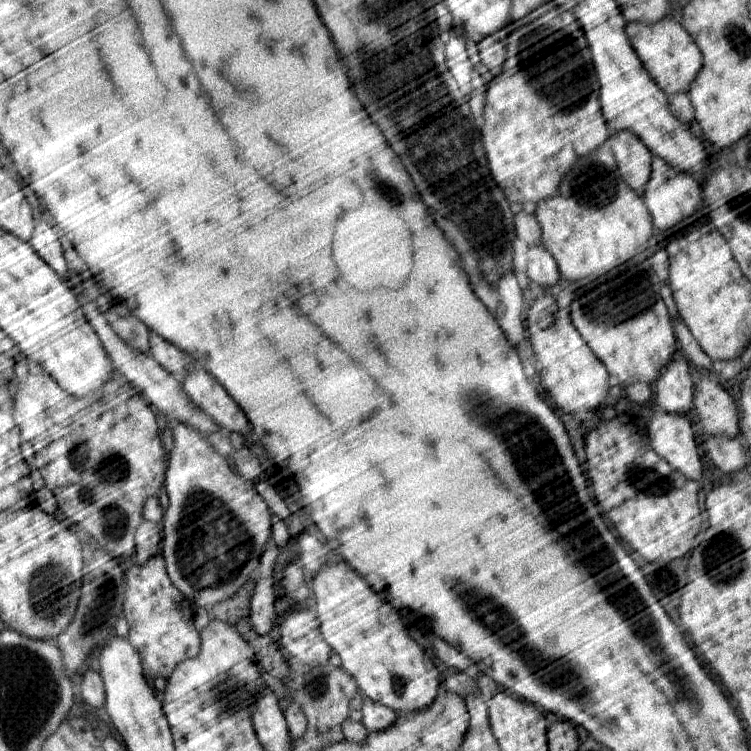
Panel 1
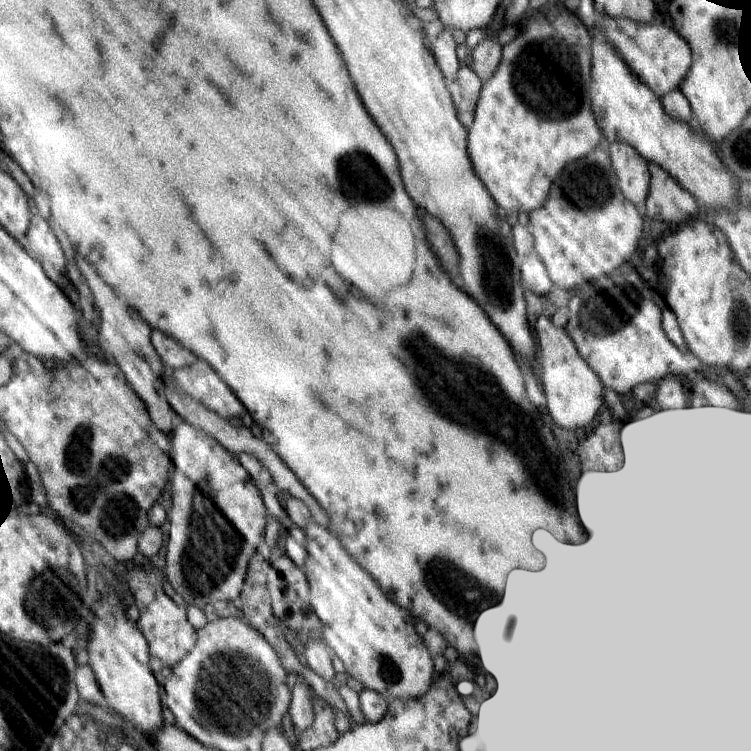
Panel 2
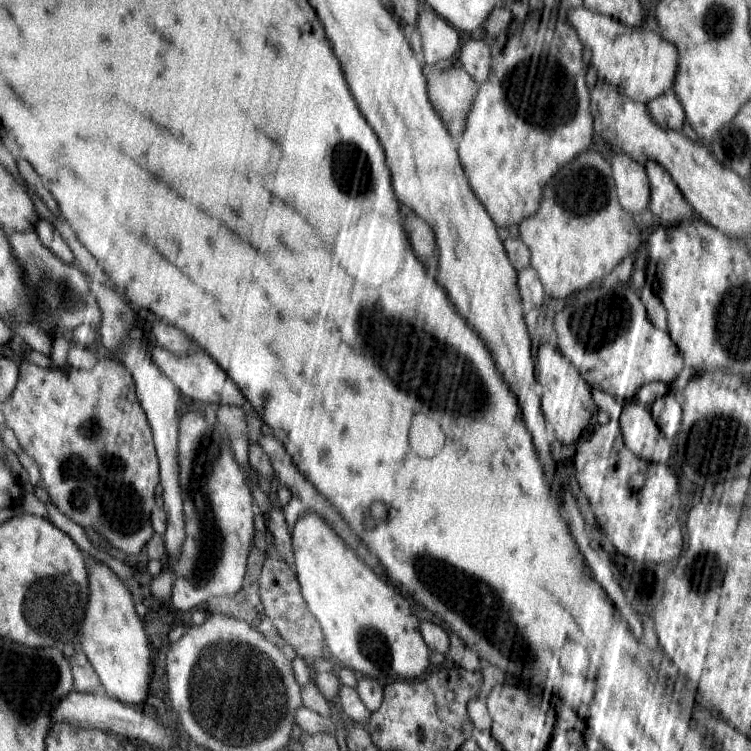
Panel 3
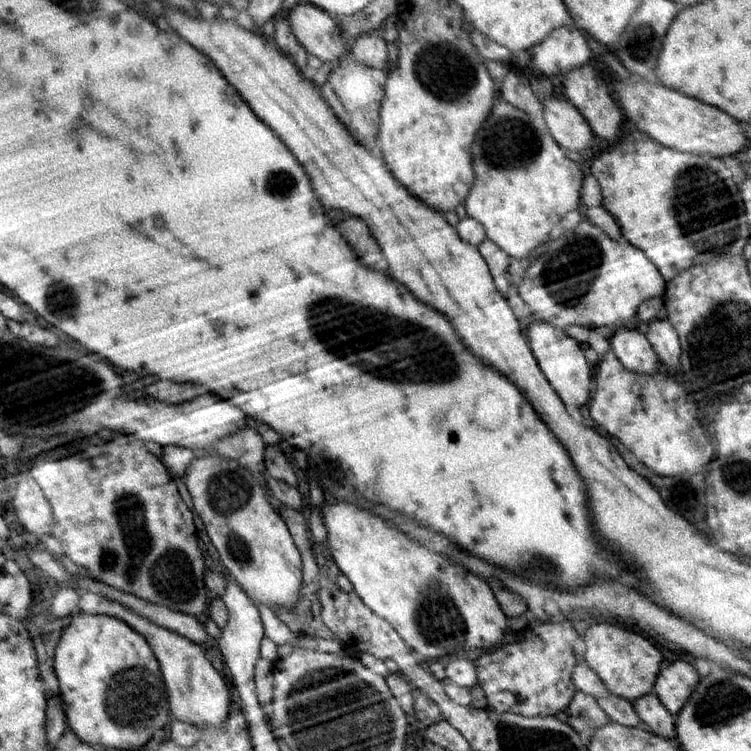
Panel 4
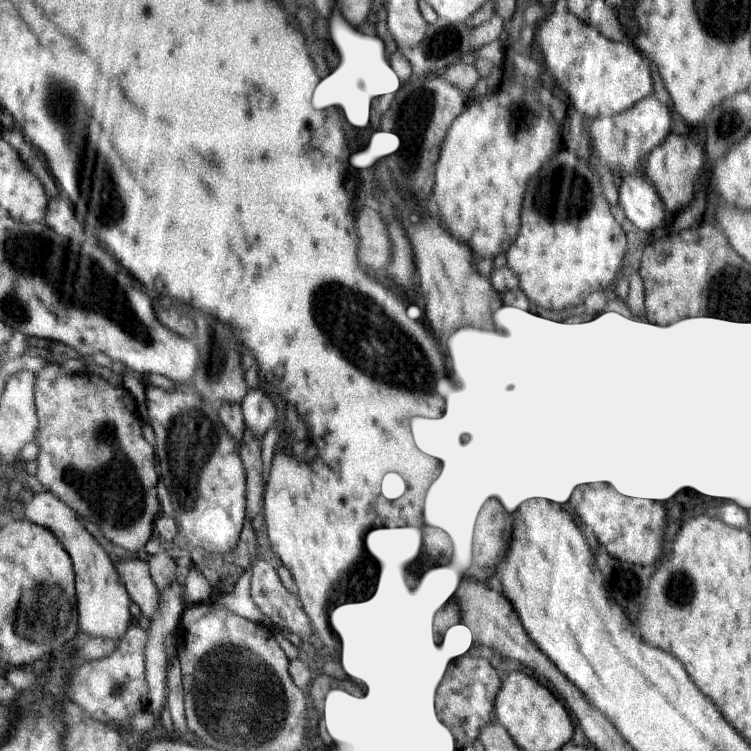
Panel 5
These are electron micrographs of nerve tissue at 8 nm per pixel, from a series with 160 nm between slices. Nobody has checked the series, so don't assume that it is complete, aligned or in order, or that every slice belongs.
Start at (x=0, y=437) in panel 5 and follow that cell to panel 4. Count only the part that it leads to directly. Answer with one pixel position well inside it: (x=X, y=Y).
(x=32, y=505)

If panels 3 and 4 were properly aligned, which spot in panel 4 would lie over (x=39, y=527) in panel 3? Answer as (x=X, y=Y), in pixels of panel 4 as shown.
(x=100, y=621)

